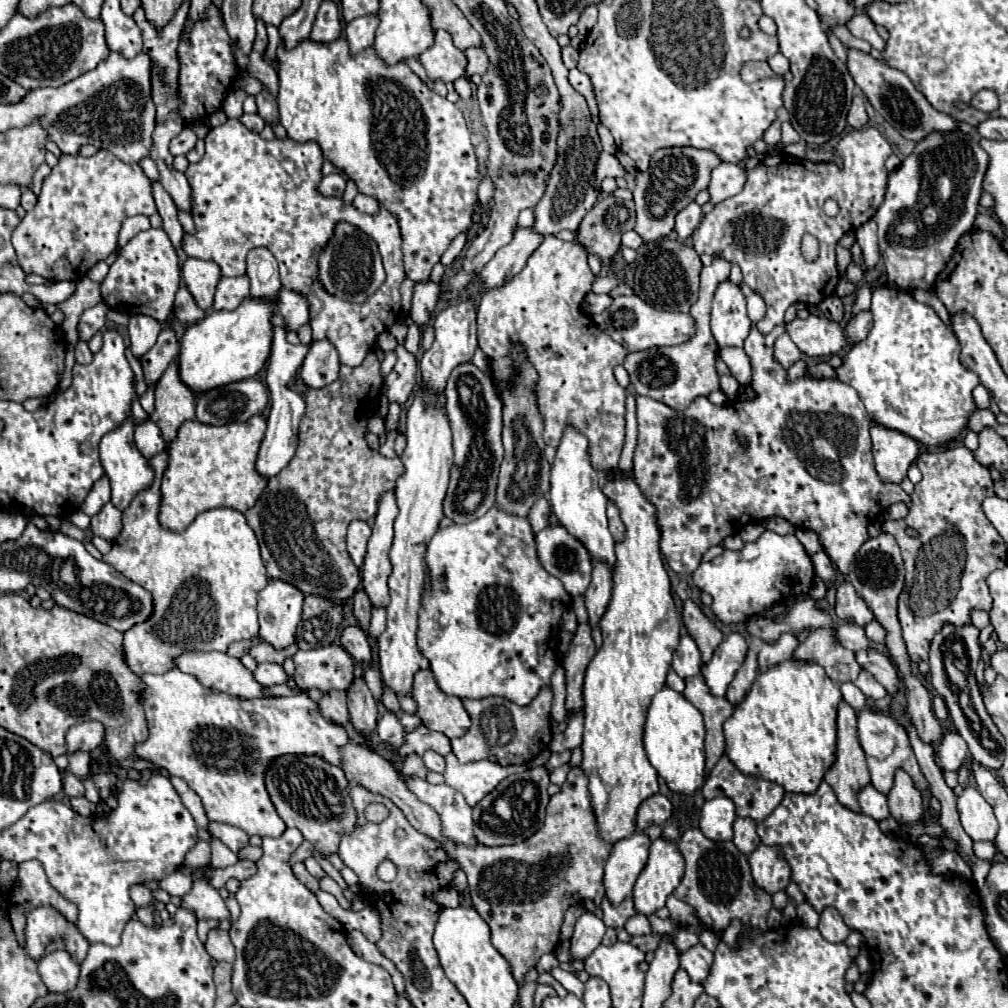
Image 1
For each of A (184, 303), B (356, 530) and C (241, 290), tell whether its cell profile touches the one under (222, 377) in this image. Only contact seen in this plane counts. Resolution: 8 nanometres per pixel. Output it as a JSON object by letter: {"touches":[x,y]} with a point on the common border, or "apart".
{"A":{"touches":[200,320]},"B":"apart","C":{"touches":[230,309]}}

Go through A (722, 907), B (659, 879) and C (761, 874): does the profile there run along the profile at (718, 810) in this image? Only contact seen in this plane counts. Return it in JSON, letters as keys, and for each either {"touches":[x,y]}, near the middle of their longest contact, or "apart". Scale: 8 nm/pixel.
{"A":{"touches":[711,839]},"B":"apart","C":"apart"}

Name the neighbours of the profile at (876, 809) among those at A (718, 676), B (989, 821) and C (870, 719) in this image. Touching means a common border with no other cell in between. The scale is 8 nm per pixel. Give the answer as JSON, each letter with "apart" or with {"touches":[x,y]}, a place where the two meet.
{"A":"apart","B":"apart","C":{"touches":[877,789]}}

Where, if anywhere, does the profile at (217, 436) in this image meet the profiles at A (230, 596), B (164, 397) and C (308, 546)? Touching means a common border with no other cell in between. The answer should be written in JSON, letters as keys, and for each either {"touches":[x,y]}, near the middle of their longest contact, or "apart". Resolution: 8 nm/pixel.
{"A":{"touches":[196,516]},"B":{"touches":[178,430]},"C":{"touches":[258,497]}}

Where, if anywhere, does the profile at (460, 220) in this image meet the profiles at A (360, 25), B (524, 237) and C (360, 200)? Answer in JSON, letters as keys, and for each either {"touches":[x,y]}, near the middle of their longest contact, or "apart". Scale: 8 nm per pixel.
{"A":{"touches":[350,48]},"B":"apart","C":{"touches":[369,195]}}

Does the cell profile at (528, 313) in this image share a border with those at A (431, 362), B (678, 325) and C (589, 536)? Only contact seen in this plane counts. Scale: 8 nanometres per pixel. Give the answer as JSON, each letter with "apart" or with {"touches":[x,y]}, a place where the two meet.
{"A":{"touches":[477,327]},"B":{"touches":[608,335]},"C":{"touches":[585,436]}}

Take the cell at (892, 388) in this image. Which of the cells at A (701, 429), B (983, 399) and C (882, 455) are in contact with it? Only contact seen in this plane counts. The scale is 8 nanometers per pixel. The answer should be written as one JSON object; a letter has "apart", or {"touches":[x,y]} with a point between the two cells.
{"A":{"touches":[858,396]},"B":{"touches":[972,396]},"C":{"touches":[898,431]}}

